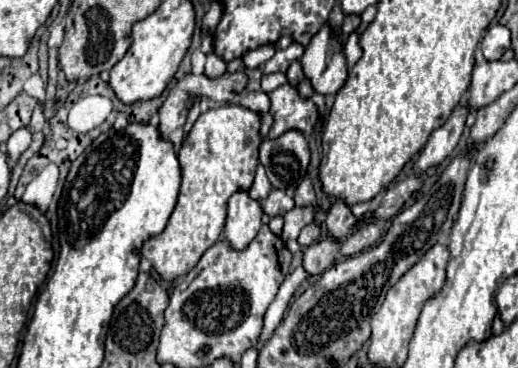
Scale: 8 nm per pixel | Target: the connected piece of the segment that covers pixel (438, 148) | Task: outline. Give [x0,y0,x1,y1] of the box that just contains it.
[414,103,472,173]

